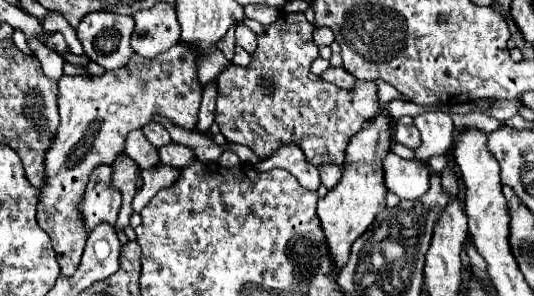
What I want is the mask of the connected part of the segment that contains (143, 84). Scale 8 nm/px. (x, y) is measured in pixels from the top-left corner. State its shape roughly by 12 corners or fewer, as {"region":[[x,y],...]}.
{"region":[[195,52],[59,80],[37,224],[63,276],[85,248],[89,172],[163,116],[193,130]]}

